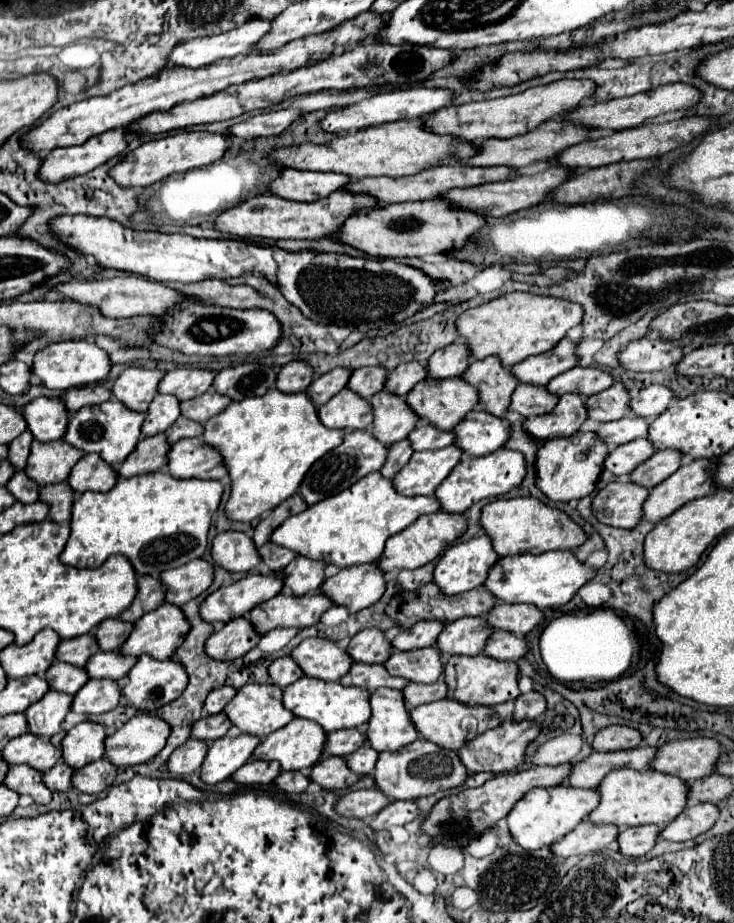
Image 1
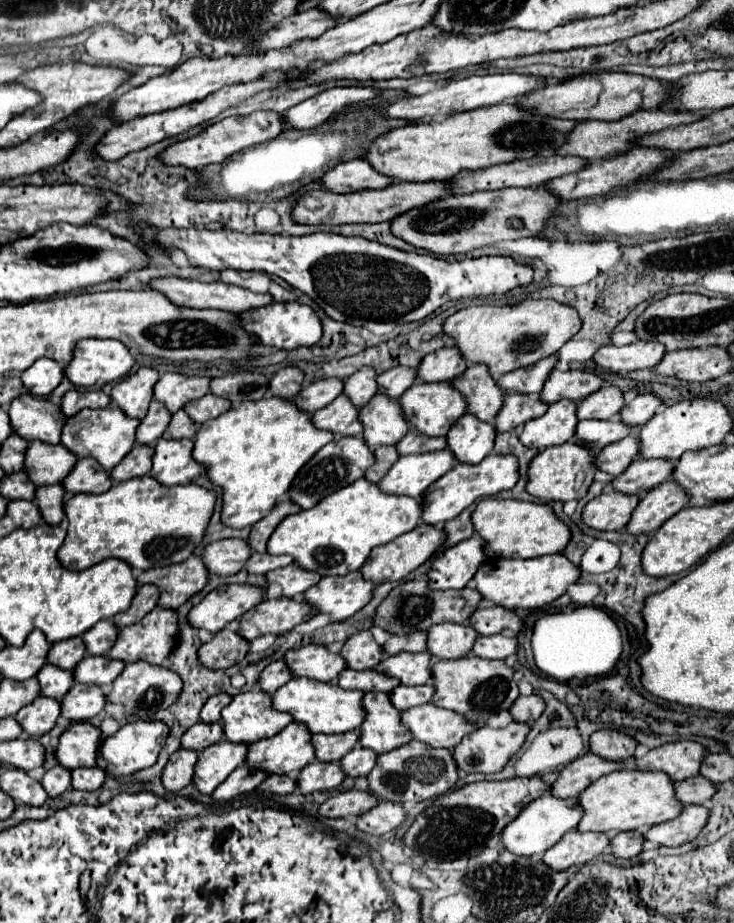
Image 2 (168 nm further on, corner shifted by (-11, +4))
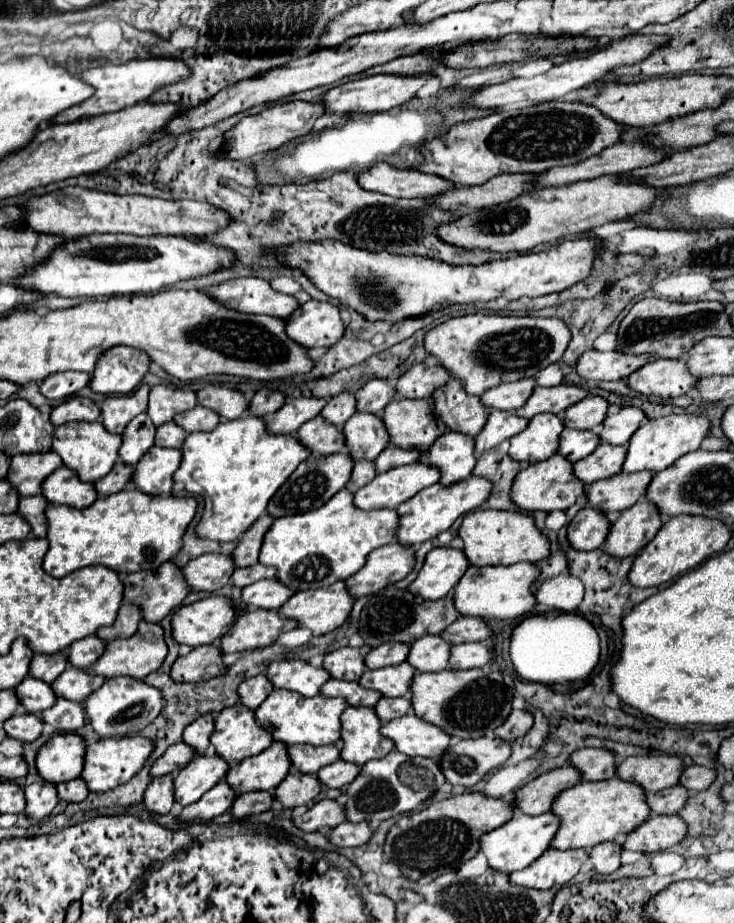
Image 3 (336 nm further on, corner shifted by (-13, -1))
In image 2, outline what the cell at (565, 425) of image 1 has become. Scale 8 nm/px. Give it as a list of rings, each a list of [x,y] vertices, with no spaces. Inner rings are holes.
[[[559,400],[549,404],[547,412],[539,418],[527,422],[519,434],[519,440],[527,448],[545,450],[547,446],[559,446],[563,442],[571,442],[575,436],[577,404],[571,400]]]

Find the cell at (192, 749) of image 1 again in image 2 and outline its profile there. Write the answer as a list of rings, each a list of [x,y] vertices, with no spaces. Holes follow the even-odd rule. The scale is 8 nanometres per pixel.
[[[177,750],[175,754],[171,754],[161,774],[161,782],[165,790],[171,794],[177,794],[181,788],[185,788],[191,782],[195,762],[197,762],[197,752],[193,750]]]

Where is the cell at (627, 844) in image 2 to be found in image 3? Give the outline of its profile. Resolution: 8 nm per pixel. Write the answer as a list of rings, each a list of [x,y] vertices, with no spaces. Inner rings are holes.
[[[617,841],[599,843],[597,847],[593,847],[589,855],[595,865],[595,871],[601,875],[617,871],[621,867],[621,851],[623,851],[623,845],[619,845]]]

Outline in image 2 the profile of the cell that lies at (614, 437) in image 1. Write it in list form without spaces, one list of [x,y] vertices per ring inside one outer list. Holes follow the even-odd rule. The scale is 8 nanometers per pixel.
[[[581,420],[575,428],[575,442],[591,448],[601,450],[611,442],[617,442],[629,434],[637,434],[639,428],[627,426],[621,420]]]

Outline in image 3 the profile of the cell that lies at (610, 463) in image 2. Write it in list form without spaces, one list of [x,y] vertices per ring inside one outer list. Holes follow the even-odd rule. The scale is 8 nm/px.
[[[601,443],[601,447],[593,451],[593,455],[577,461],[573,465],[573,471],[577,471],[577,477],[583,483],[595,483],[595,481],[617,475],[623,467],[625,455],[627,455],[627,447]]]

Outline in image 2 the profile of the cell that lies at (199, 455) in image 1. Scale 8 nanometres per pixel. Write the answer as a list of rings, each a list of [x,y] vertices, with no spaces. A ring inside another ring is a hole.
[[[159,438],[153,454],[153,468],[149,472],[163,486],[189,484],[195,476],[203,474],[203,466],[191,458],[191,440],[163,440]]]

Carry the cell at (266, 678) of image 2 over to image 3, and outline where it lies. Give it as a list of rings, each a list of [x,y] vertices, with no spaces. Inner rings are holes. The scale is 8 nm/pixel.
[[[265,673],[255,675],[239,685],[239,697],[241,697],[239,703],[243,703],[249,709],[257,709],[269,697],[271,691],[273,691],[273,683],[269,681],[269,677]]]

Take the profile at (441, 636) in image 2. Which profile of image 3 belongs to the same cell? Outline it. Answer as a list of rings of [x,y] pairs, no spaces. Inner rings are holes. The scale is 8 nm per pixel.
[[[425,635],[411,645],[409,663],[419,673],[433,673],[445,669],[451,657],[451,643],[447,643],[441,635]]]

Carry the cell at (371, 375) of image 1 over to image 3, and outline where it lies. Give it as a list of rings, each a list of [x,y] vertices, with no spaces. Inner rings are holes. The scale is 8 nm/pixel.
[[[345,391],[343,395],[337,395],[337,397],[331,397],[329,403],[325,405],[325,409],[321,411],[323,417],[337,425],[337,427],[343,427],[347,423],[347,419],[357,411],[357,399],[353,393]]]

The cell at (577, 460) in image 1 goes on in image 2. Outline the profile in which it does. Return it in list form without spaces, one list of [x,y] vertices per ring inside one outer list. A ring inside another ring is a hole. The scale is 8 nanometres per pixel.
[[[559,444],[559,446],[549,446],[543,452],[539,452],[529,468],[527,468],[527,486],[525,490],[531,496],[541,498],[543,502],[567,502],[567,500],[579,500],[587,494],[587,488],[591,486],[595,476],[595,458],[591,450],[579,444]]]

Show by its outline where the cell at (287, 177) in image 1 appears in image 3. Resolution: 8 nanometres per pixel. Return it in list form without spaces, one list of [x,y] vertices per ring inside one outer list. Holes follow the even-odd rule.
[[[377,163],[369,171],[357,175],[357,183],[365,191],[385,193],[391,197],[433,197],[453,187],[453,183],[445,183],[445,179],[437,179],[437,175],[425,175],[415,169],[397,169],[389,163]]]

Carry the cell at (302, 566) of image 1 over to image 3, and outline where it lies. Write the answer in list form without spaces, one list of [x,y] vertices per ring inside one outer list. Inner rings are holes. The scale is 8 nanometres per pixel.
[[[263,579],[253,585],[247,585],[243,589],[243,601],[251,607],[261,607],[261,609],[281,609],[291,597],[293,589],[287,587],[285,583],[273,579]]]

